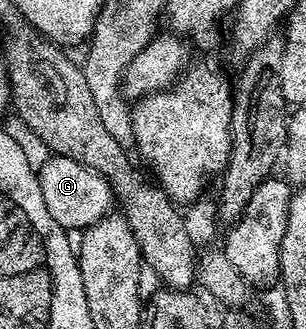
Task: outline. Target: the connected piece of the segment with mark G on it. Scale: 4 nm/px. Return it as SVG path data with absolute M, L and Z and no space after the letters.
M49 156L47 162L39 168L38 174L46 209L64 230L84 230L85 227L91 227L113 208L111 205L114 205L114 196L108 181L72 158Z

